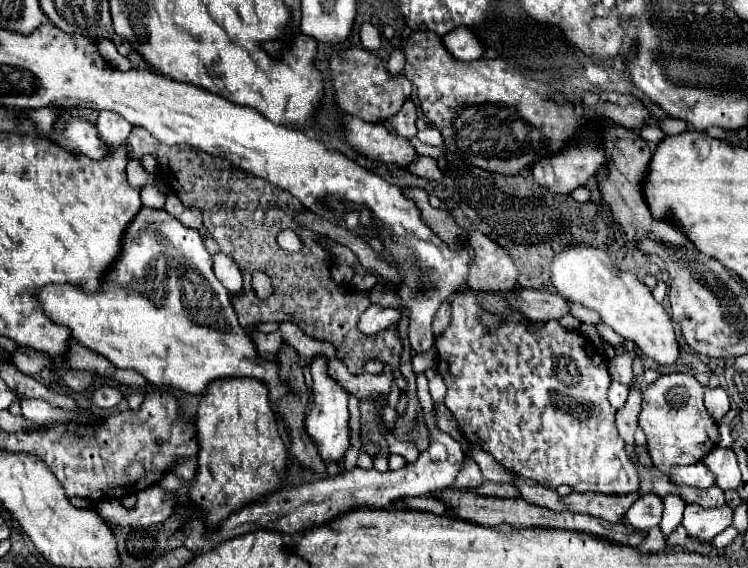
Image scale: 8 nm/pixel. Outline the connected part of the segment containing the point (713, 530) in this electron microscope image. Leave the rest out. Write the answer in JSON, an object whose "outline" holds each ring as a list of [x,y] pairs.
{"outline":[[[698,504],[685,507],[682,525],[689,536],[704,542],[712,542],[716,534],[732,524],[732,508],[728,505],[704,508]]]}

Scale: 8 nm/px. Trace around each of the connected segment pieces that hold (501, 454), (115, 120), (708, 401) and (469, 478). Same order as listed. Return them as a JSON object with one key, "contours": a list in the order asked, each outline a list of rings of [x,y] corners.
{"contours":[[[[468,230],[466,232],[466,238],[468,238],[468,244],[472,246],[474,250],[474,262],[470,266],[470,276],[468,276],[468,285],[470,290],[466,294],[460,294],[460,296],[454,296],[450,300],[452,304],[452,324],[448,326],[448,330],[436,340],[436,348],[438,348],[438,372],[442,374],[444,378],[444,384],[448,388],[448,394],[444,398],[444,406],[452,412],[452,416],[456,418],[464,438],[468,440],[470,446],[478,446],[482,448],[484,452],[488,452],[490,456],[494,456],[496,462],[500,462],[508,472],[512,472],[514,476],[522,476],[522,478],[530,478],[546,488],[558,488],[562,484],[568,484],[574,492],[602,492],[602,494],[632,494],[640,488],[640,476],[638,476],[638,470],[636,470],[636,464],[630,460],[628,452],[626,452],[626,446],[624,446],[624,440],[620,438],[618,430],[616,430],[616,424],[614,424],[614,416],[616,416],[616,408],[610,406],[608,402],[608,362],[604,356],[600,356],[598,348],[592,346],[592,342],[580,332],[580,330],[568,330],[568,328],[562,328],[558,320],[550,320],[546,322],[546,326],[540,330],[540,332],[528,332],[524,328],[524,324],[520,320],[524,320],[520,314],[508,314],[504,315],[506,324],[496,330],[494,334],[488,334],[478,316],[484,312],[480,306],[478,306],[477,296],[480,292],[492,292],[497,294],[508,294],[518,286],[518,266],[514,264],[514,260],[500,248],[496,246],[490,238],[486,238],[482,232],[476,232],[476,230]]],[[[102,110],[98,116],[98,122],[96,122],[96,128],[98,128],[98,136],[104,144],[120,146],[126,142],[128,134],[132,130],[132,124],[110,110]]],[[[722,388],[706,390],[704,394],[704,406],[710,415],[719,423],[722,417],[730,410],[730,400]]],[[[467,454],[464,460],[464,465],[456,477],[456,488],[474,488],[474,486],[480,486],[484,482],[482,478],[482,472],[473,460],[472,456]]]]}

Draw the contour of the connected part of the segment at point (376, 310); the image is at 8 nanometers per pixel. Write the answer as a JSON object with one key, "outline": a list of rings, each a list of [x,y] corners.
{"outline":[[[372,304],[358,320],[358,330],[362,334],[376,334],[380,330],[390,328],[392,324],[398,324],[400,312],[394,308],[382,308],[378,304]]]}

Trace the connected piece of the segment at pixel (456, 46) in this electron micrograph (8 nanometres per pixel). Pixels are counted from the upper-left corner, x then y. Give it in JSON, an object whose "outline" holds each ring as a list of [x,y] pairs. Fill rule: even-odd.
{"outline":[[[464,26],[446,34],[444,46],[448,48],[448,52],[454,58],[458,58],[462,62],[474,62],[474,60],[480,60],[484,56],[484,46],[476,38],[476,34]]]}

